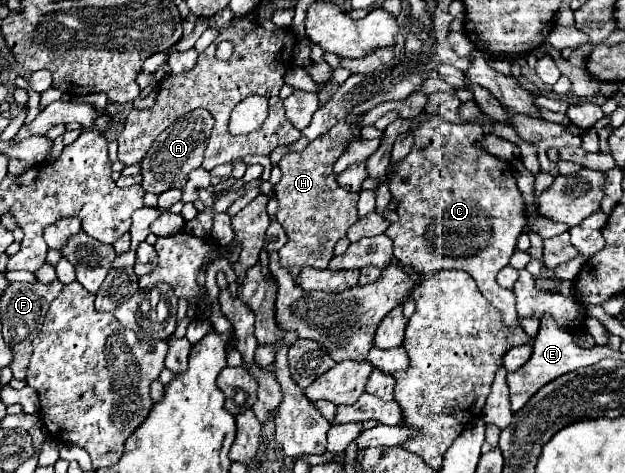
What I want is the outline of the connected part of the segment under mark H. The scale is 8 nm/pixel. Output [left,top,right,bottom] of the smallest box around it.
[276,121,358,275]

